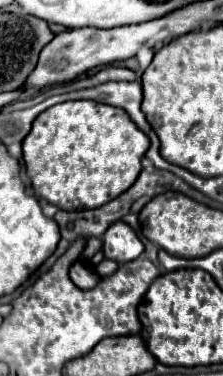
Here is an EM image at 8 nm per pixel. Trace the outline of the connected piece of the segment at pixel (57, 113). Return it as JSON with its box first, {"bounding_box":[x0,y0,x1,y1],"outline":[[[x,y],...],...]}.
{"bounding_box":[23,99,149,211],"outline":[[[85,99],[85,101],[65,101],[43,111],[35,119],[31,133],[23,139],[23,161],[31,185],[39,197],[57,205],[63,211],[83,211],[99,207],[119,197],[123,189],[129,189],[131,181],[139,177],[141,157],[145,155],[147,149],[149,139],[123,109]]]}

